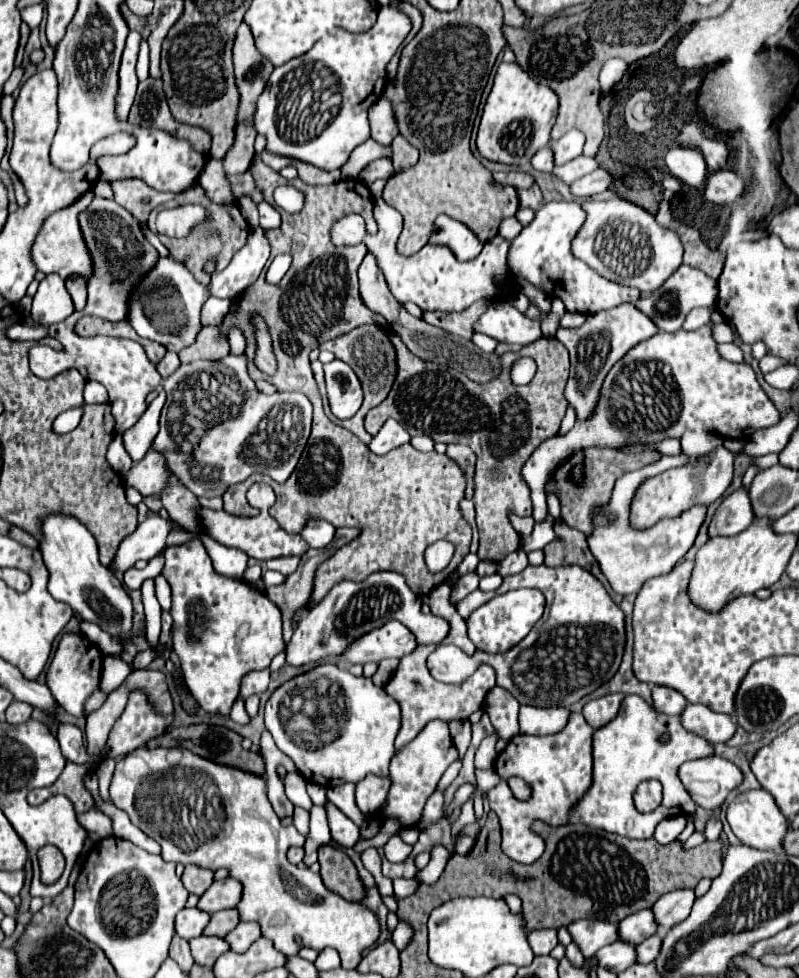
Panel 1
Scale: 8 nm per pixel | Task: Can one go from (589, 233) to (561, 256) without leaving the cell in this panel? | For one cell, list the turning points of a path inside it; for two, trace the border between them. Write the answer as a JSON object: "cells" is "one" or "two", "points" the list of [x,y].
{"cells":"two","points":[[580,203],[582,210],[585,212],[586,219],[571,241],[572,254],[576,258],[583,260],[592,270],[595,270],[606,280],[616,282]]}

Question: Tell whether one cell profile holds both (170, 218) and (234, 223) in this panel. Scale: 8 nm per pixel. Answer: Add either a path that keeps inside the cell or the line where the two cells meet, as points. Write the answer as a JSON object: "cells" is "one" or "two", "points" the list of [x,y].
{"cells":"two","points":[[158,235],[174,238],[187,236],[191,229],[194,229],[199,223],[207,222],[208,211],[206,208]]}

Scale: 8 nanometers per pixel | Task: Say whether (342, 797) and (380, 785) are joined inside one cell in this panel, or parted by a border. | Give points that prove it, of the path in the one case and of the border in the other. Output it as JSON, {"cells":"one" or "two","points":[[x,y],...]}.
{"cells":"two","points":[[355,785],[356,804],[358,805],[358,808],[362,811],[362,814],[365,814],[367,817]]}

